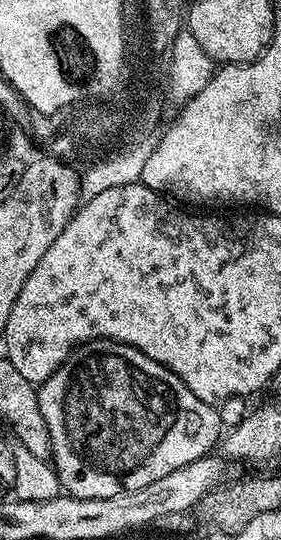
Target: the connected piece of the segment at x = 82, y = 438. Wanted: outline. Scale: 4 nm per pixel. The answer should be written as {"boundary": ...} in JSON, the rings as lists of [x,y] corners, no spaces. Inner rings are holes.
{"boundary":[[[95,338],[76,346],[53,376],[38,383],[37,393],[45,428],[49,428],[50,461],[59,473],[60,487],[73,498],[104,498],[122,490],[145,488],[153,480],[210,455],[219,433],[220,438],[224,433],[223,418],[212,403],[197,400],[177,375],[145,352],[111,338]]]}

